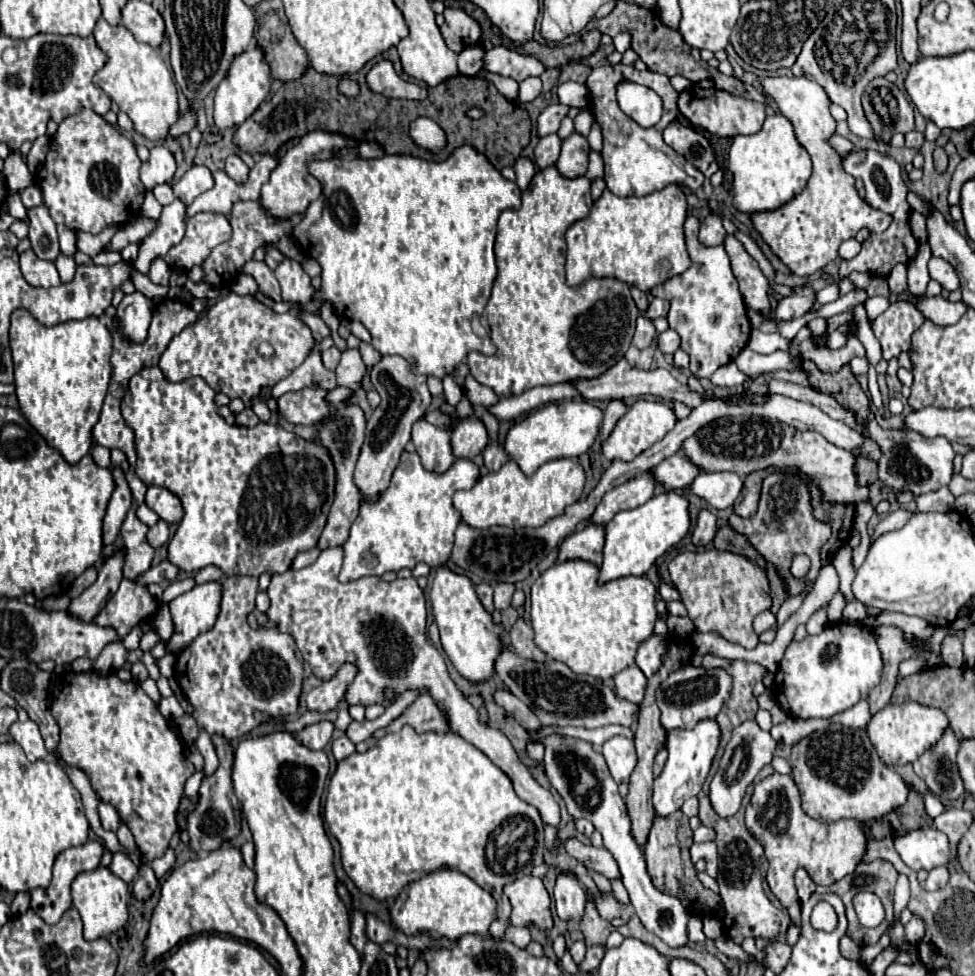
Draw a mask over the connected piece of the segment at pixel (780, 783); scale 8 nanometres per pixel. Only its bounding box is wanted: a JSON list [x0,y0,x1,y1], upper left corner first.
[745,772,867,926]

